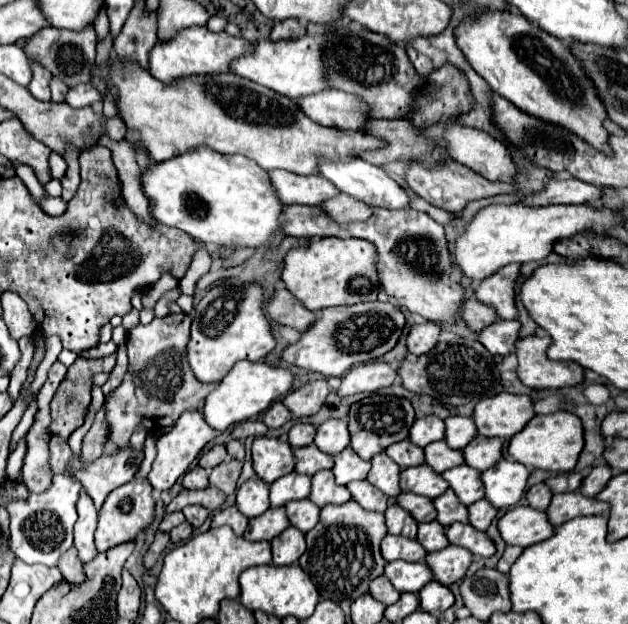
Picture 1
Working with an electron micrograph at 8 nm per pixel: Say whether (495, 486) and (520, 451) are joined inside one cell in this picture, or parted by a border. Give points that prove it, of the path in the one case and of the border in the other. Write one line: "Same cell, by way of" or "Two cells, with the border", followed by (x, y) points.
Two cells, with the border (510, 458), (514, 459), (516, 462), (520, 462), (520, 464), (524, 464), (524, 466), (527, 466), (529, 469), (532, 470)

